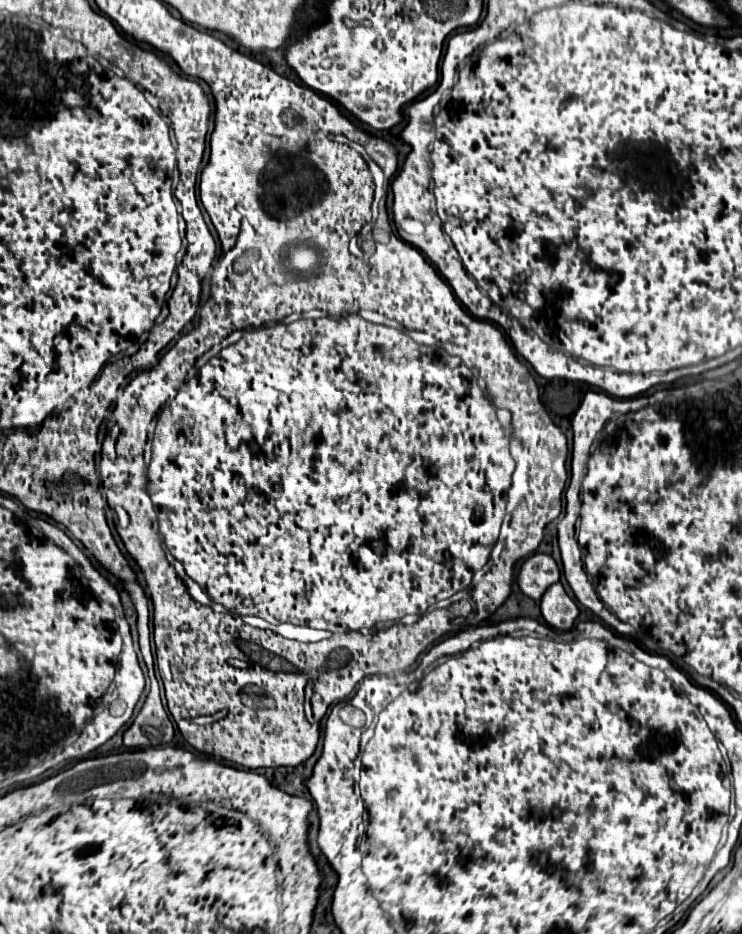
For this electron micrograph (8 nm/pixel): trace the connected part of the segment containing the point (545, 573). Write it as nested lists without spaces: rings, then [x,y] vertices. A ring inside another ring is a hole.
[[[533,553],[523,561],[517,573],[517,585],[527,597],[541,599],[545,589],[559,581],[559,575],[559,567],[551,555]]]

